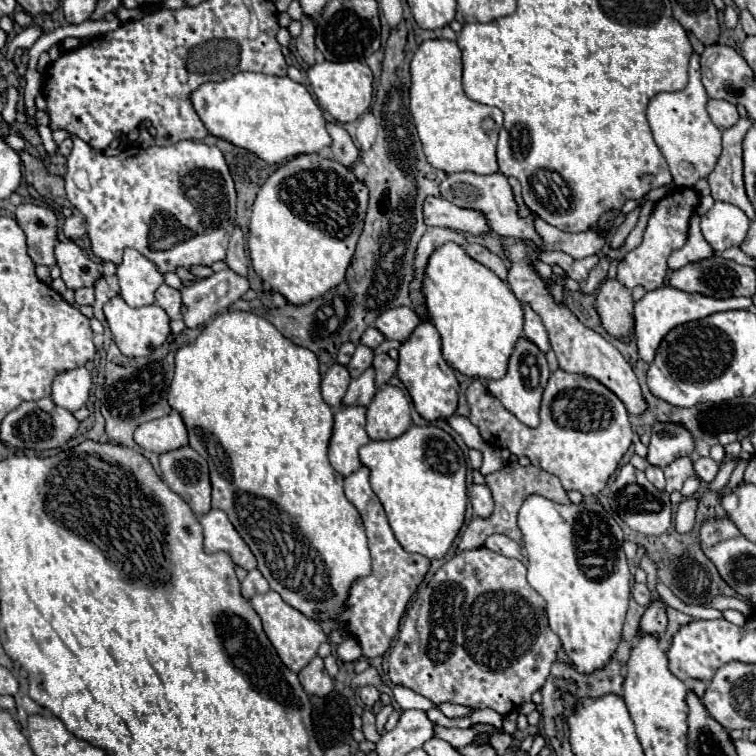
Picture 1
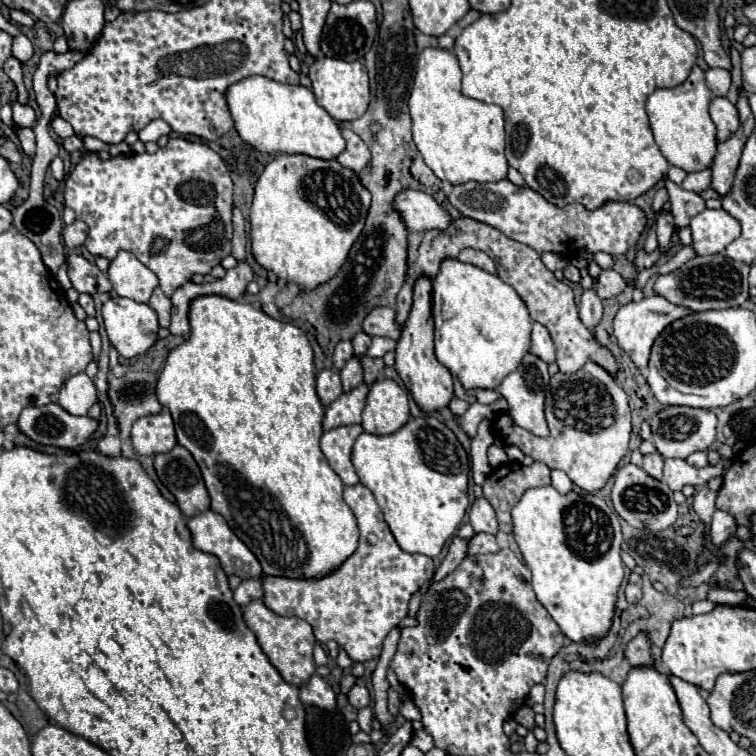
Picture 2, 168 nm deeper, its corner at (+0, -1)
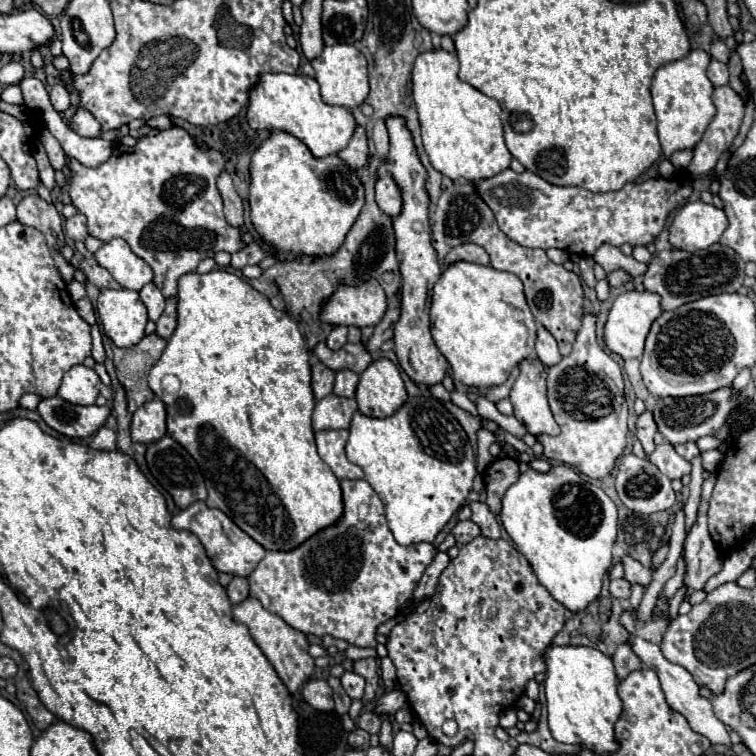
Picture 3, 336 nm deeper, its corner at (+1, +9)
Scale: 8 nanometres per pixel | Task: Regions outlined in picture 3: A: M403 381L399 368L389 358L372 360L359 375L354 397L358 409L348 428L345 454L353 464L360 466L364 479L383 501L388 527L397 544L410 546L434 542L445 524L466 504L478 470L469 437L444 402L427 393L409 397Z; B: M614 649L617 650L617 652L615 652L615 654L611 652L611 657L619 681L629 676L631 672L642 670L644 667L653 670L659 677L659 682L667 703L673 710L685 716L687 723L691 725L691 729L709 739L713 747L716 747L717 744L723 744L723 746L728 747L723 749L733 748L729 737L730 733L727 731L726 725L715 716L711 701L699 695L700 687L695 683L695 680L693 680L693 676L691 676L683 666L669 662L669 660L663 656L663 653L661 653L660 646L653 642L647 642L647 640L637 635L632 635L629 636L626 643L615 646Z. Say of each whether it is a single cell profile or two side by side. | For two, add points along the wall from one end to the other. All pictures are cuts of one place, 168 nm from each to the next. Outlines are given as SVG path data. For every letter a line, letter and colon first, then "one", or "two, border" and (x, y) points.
A: two, border (408, 396), (390, 415), (384, 417), (369, 416), (358, 408)
B: two, border (626, 642), (635, 654), (644, 666)

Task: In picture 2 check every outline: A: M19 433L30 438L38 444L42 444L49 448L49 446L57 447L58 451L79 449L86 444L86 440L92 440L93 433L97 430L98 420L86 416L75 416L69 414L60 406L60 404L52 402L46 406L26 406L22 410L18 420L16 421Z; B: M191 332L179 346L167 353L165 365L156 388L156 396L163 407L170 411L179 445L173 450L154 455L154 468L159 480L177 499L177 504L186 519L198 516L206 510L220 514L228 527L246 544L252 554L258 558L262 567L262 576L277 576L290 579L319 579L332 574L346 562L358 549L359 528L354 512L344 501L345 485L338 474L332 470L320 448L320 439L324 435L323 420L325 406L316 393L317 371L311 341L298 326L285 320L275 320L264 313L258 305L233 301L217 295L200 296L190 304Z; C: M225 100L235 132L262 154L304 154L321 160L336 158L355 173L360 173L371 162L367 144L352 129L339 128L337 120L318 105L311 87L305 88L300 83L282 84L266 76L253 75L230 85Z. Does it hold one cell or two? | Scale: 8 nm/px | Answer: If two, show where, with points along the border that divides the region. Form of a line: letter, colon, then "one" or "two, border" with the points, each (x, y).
A: one
B: two, border (179, 445), (181, 444), (189, 452), (197, 464), (209, 495), (211, 508)
C: two, border (341, 129), (340, 134), (345, 142), (345, 147), (336, 157)

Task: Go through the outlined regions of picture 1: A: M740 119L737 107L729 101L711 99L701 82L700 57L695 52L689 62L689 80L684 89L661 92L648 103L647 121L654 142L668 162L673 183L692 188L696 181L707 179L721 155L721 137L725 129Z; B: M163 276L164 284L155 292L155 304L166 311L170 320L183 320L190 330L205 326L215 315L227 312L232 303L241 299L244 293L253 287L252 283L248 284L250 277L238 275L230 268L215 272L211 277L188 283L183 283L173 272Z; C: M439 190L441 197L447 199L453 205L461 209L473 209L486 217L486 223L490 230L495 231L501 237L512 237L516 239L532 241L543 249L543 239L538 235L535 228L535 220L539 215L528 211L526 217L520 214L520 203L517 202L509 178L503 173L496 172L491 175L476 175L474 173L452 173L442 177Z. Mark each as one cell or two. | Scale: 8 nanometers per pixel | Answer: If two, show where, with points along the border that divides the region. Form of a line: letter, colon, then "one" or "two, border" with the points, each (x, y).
A: two, border (709, 98), (706, 104), (707, 115), (721, 132)
B: two, border (164, 284), (172, 286), (179, 292), (181, 297), (181, 319)
C: one

